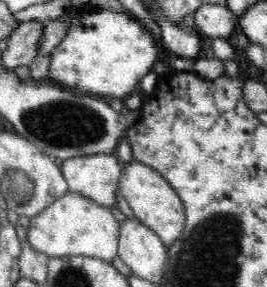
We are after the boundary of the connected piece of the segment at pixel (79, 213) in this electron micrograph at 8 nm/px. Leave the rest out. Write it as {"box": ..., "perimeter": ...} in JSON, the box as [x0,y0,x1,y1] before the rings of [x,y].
{"box":[25,192,120,262],"perimeter":[[[67,192],[55,200],[53,204],[41,210],[39,214],[29,218],[30,225],[25,233],[29,245],[35,250],[47,255],[47,257],[70,257],[70,256],[86,256],[103,259],[112,262],[117,256],[117,238],[119,238],[120,224],[117,218],[111,213],[109,208],[96,204],[93,200],[81,196],[79,193]]]}

